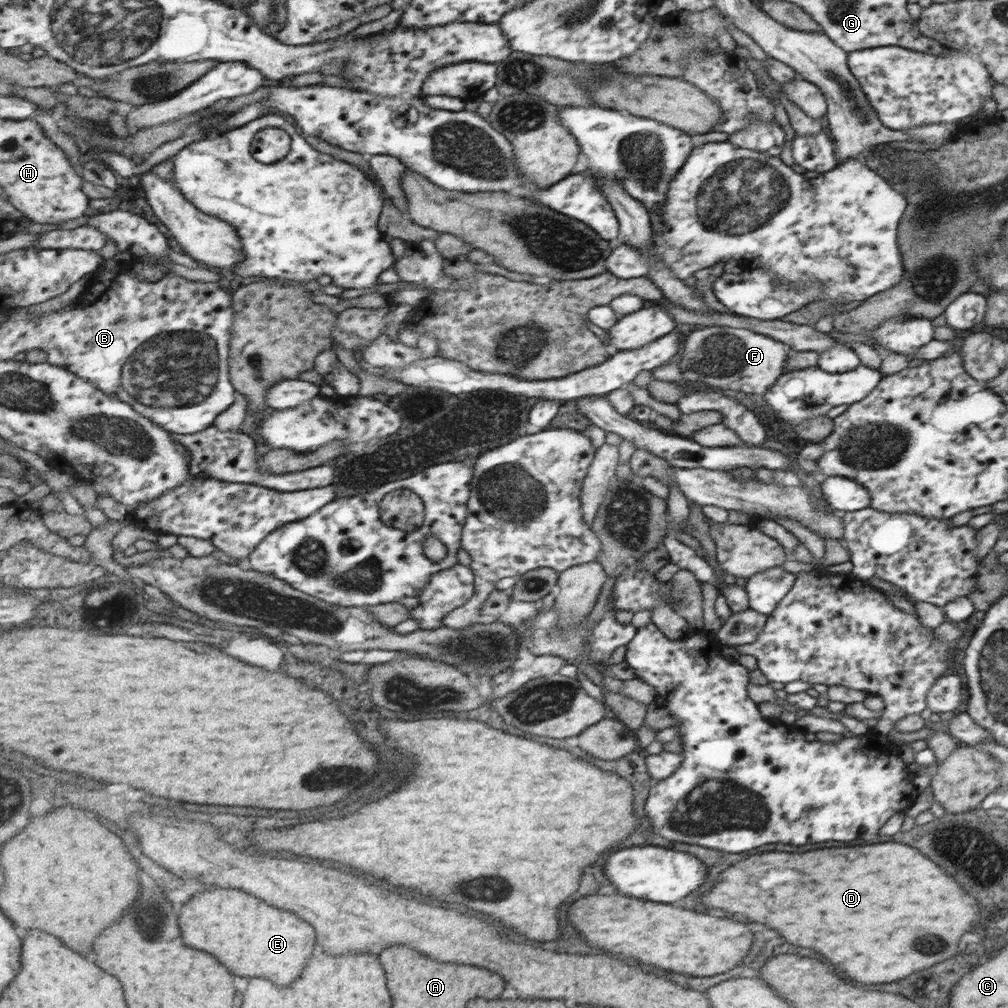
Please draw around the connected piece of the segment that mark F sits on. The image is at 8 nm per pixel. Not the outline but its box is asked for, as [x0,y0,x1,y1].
[675,325,790,394]

